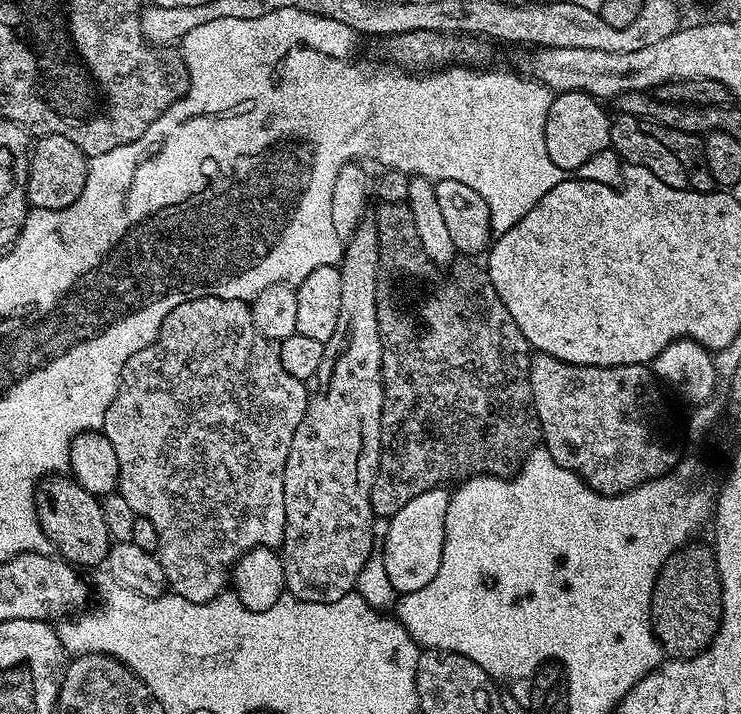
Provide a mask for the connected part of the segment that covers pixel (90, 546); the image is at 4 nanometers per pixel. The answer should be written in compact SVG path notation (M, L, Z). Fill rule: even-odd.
M49 474L36 485L36 513L40 529L60 559L81 569L92 568L95 564L103 565L107 561L108 550L114 541L106 530L100 500L82 490L80 483L71 475Z

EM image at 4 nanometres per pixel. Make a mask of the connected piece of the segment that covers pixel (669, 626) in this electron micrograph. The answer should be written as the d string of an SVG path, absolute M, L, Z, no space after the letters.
M689 542L679 548L656 575L652 591L652 633L672 658L691 658L711 644L720 631L724 599L716 553L704 544Z

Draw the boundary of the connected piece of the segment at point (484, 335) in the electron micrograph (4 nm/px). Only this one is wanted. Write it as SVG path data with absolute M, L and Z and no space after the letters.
M407 203L380 204L377 209L374 219L380 243L380 261L376 279L376 314L380 331L380 374L384 382L384 405L380 414L380 466L376 469L368 500L372 503L373 517L389 518L412 498L425 494L431 488L438 488L438 481L444 476L464 476L464 472L479 472L507 478L518 472L526 457L524 448L528 448L536 440L537 427L532 424L532 417L536 412L528 412L528 380L524 380L530 359L530 345L518 322L514 322L510 310L506 310L502 298L498 298L498 290L494 290L487 271L481 265L479 268L478 265L461 259L451 265L452 273L445 280L439 280L436 277L437 269L418 242L418 230L414 230L414 214Z

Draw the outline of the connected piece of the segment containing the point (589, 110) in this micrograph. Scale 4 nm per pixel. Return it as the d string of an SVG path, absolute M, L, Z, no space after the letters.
M562 92L553 97L547 112L544 137L547 157L554 166L566 174L579 171L590 158L601 155L611 145L611 121L603 108L605 107L595 97L586 92Z

